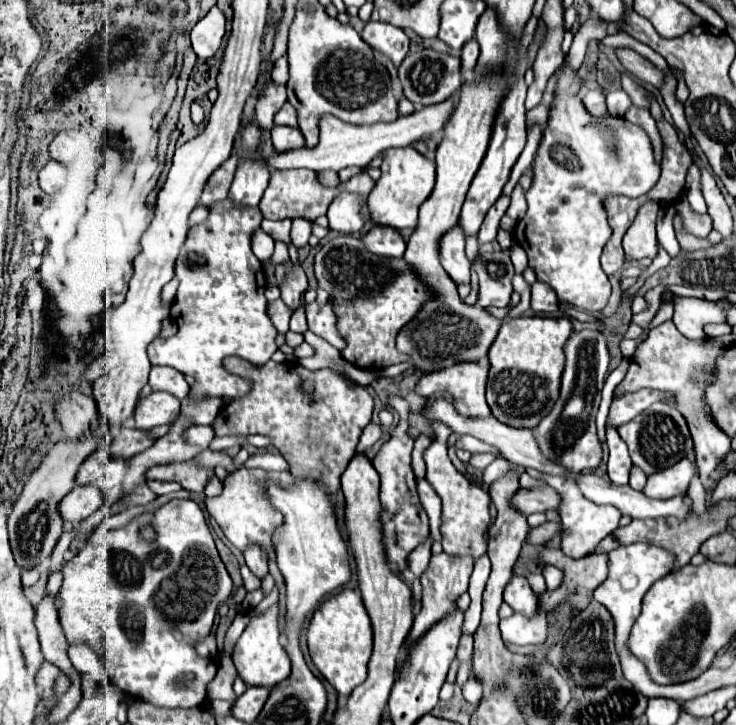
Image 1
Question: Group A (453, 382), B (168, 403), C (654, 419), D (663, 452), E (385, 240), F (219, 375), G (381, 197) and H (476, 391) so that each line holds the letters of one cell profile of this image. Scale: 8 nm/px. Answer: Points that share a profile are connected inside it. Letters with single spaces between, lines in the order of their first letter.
A H
B
C D
E
F
G

